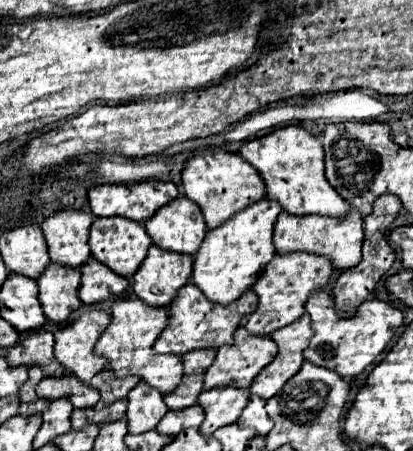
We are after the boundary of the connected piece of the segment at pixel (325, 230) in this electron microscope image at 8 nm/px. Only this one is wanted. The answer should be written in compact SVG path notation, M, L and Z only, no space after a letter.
M352 210L346 218L330 218L330 216L292 216L280 212L278 222L274 226L274 246L278 254L292 254L292 252L310 252L318 256L326 256L338 272L344 272L360 262L360 248L362 248L362 216L358 210Z

